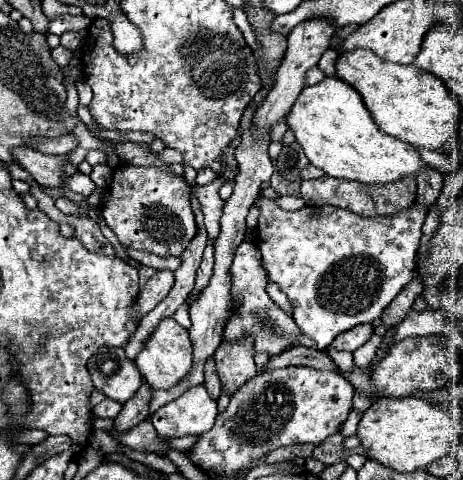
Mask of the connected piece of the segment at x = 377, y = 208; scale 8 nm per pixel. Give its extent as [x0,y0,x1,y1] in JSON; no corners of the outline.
[302,176,416,216]

